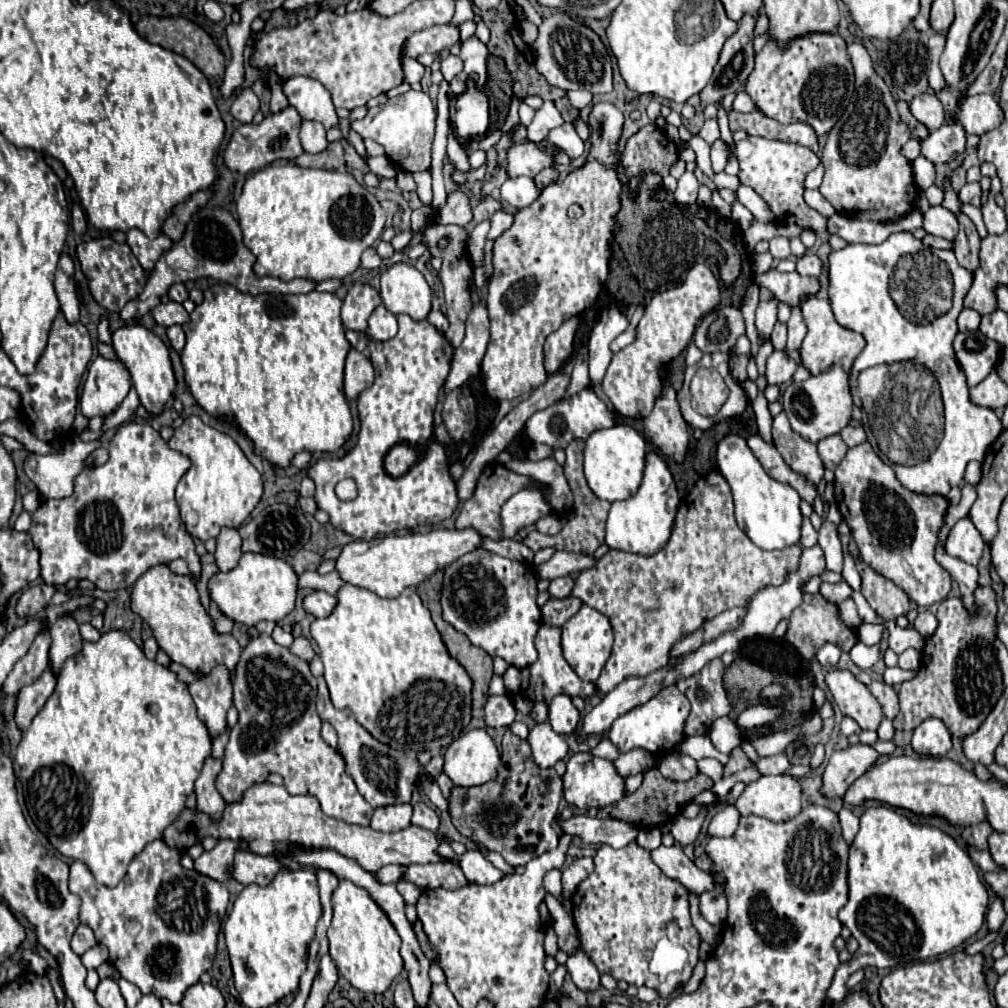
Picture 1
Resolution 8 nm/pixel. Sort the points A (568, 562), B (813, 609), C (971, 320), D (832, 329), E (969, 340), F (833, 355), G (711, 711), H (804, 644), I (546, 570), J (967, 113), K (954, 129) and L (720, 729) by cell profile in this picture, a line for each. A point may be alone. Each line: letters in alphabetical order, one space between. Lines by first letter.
A I
B H
C
D F
E
G
J
K
L

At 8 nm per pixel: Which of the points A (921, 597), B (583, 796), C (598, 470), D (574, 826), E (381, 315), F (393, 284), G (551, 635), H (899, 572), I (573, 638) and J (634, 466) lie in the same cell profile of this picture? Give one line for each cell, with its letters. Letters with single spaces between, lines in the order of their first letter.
A H
B
C J
D
E
F
G
I

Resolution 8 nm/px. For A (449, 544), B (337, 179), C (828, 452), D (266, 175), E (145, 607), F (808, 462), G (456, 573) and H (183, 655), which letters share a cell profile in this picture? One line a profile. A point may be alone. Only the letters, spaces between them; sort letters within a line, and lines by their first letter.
A
B D
C
E H
F
G

